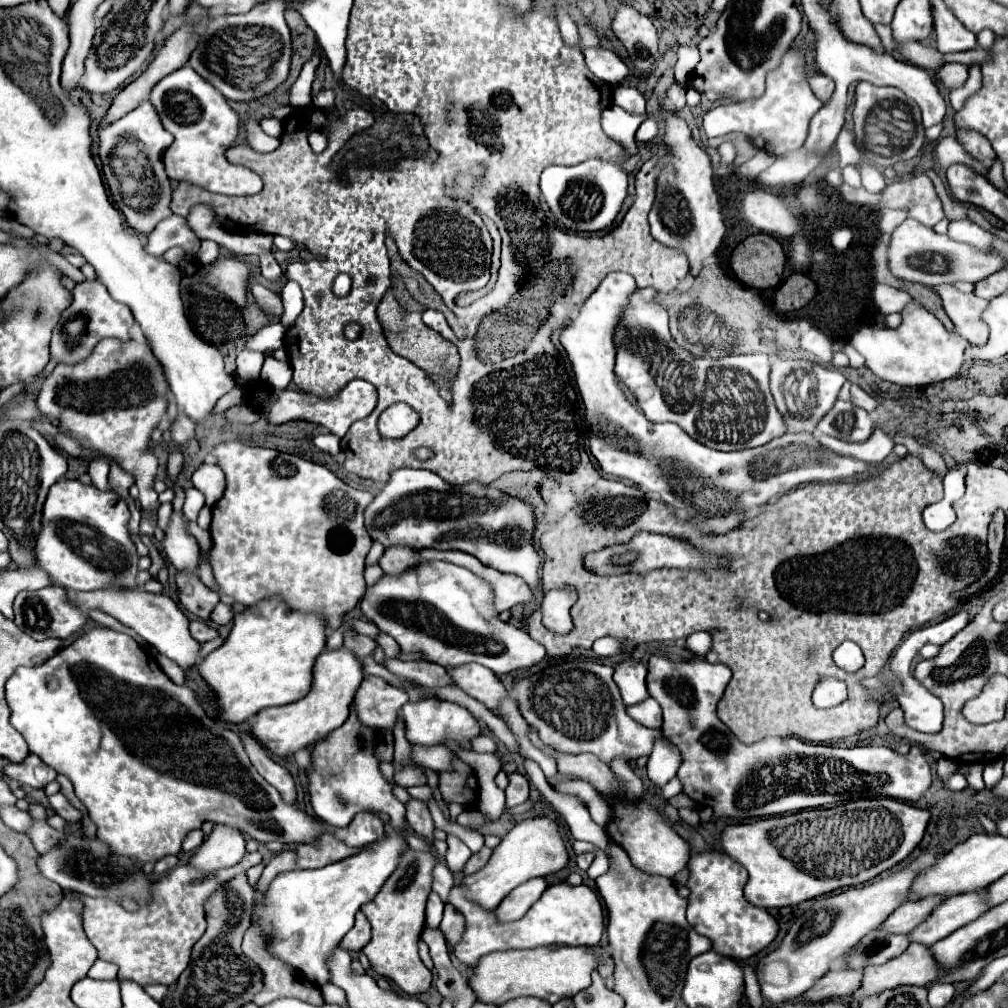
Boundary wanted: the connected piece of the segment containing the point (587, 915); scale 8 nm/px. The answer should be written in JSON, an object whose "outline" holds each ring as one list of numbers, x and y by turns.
{"outline":[[566,881,550,885,544,895,528,909,528,913,510,923,502,923,496,919,496,911,488,911,482,905,468,901,464,897,464,889,454,887,450,891,450,905,454,905,466,919,466,931,460,943,454,949,454,955,460,963,468,967,476,967,480,957,492,951,506,951,506,949,528,949,540,945,598,945,602,933,606,929,602,903,598,895,588,885,570,885]]}

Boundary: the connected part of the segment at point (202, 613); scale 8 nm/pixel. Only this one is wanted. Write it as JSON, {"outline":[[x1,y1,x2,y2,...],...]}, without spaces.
{"outline":[[176,573,176,585,178,585,178,597,180,603,198,619,206,621,212,613,212,609,218,605,220,597,216,591,208,589,194,573]]}

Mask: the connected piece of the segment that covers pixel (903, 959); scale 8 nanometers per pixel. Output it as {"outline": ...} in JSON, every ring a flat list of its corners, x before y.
{"outline":[[912,943,900,957,880,965,880,967,868,967,864,969,864,985,860,993,854,993,852,999,854,1003,864,995,864,993,880,993,880,989,892,989,896,985,930,985,924,983,924,949,930,949,922,943]]}

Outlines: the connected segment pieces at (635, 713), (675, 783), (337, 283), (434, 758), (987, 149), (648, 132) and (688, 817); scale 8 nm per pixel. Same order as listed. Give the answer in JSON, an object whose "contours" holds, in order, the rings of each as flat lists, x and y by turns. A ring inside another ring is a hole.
{"contours":[[[648,699,648,701,642,701,640,705,628,707,628,715,644,727,658,729,661,726,659,704,656,699]],[[674,777,672,781,668,781,668,783,662,787,662,791,660,791,660,795,662,795,664,799,670,799,670,797,674,797,674,795,678,795,678,793,682,793,682,781,680,781,678,777]],[[338,275,338,277,334,279,332,291,339,297,346,296,346,293,350,291,350,277,348,277,348,275]],[[412,745,412,759,434,771,446,771,452,767,452,751,444,745]],[[958,133,956,135,962,143,964,149,968,149,968,153,986,169,992,167,996,153,992,151,992,147,988,145,988,141,984,141,984,137,980,137,980,133]],[[648,117,640,127,638,127,638,131,636,131,636,141,652,141,654,137,656,137,656,133,658,133,658,123,652,119,652,117]],[[681,808,678,810,678,813,683,823,686,823,691,827,697,827,700,825,699,813,696,810,692,810,690,808]]]}

